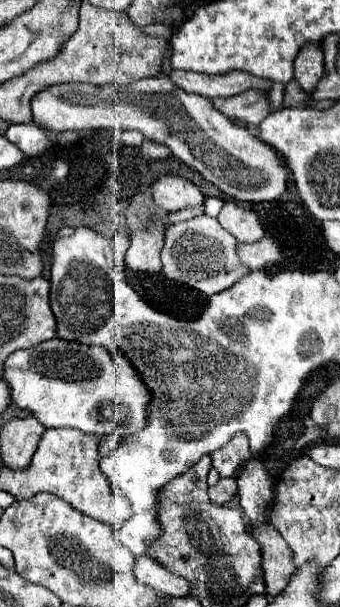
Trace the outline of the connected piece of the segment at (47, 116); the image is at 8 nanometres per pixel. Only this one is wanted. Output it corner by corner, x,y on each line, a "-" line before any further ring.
148,77
126,87
78,81
56,83
36,93
30,101
30,109
32,123
50,133
82,129
140,131
146,139
170,145
182,163
196,169
206,181
238,201
276,201
286,191
288,167
270,145
258,141
248,129
232,123
210,99
190,95
170,85
166,77

